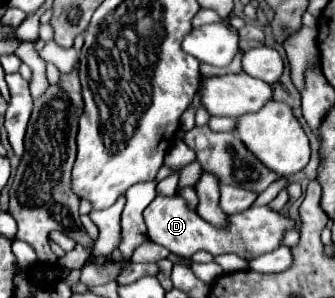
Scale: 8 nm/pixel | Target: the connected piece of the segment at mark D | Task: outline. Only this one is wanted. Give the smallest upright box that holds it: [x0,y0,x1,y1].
[144,194,296,261]

